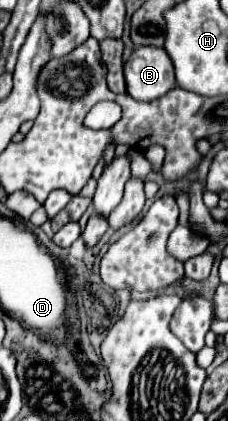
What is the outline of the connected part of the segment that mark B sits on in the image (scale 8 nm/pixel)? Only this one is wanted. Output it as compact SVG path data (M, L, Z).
M135 48L125 62L127 92L137 100L157 100L177 86L171 58L163 48Z

